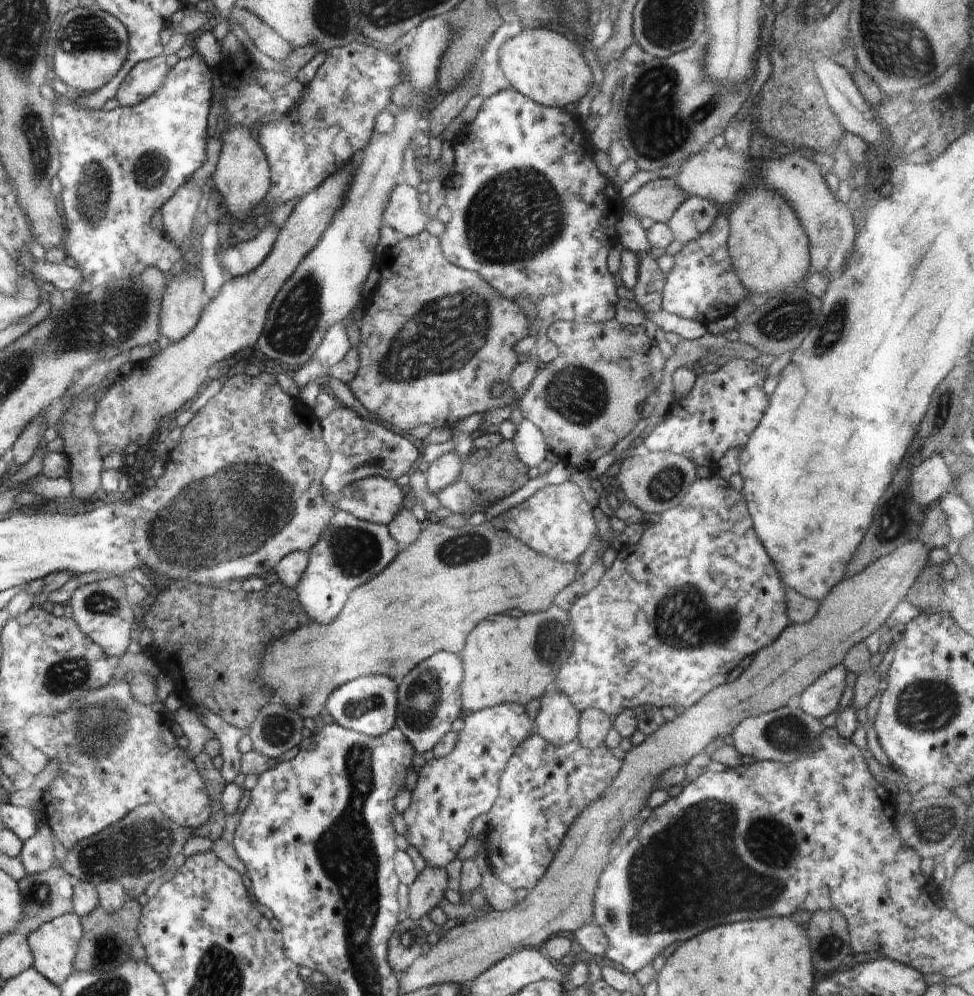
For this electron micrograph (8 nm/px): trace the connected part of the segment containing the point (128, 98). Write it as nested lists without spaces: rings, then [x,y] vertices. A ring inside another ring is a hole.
[[[165,55],[141,61],[130,70],[130,78],[122,84],[122,92],[118,92],[118,100],[122,106],[136,106],[150,94],[154,94],[164,82],[169,67],[165,63]]]

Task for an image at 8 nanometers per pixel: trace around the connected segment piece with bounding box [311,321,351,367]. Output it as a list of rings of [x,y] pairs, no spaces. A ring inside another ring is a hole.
[[[337,322],[326,331],[320,346],[316,348],[316,352],[311,358],[311,362],[331,367],[348,352],[350,347],[344,323]]]

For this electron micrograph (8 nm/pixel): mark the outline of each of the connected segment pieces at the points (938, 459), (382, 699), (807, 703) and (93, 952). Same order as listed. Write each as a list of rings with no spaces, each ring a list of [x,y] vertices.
[[[943,453],[932,454],[912,472],[912,496],[924,509],[951,491],[954,478],[944,463]]]
[[[366,676],[366,678],[356,678],[336,688],[328,696],[324,708],[334,718],[334,723],[376,737],[395,726],[397,704],[398,684],[394,680],[390,680],[388,676]]]
[[[842,663],[833,666],[828,672],[825,672],[802,692],[800,696],[800,706],[806,714],[810,714],[813,718],[824,720],[833,713],[835,714],[840,710],[843,705],[844,698],[842,692],[846,688],[846,674],[847,670]]]
[[[127,897],[124,906],[108,914],[102,906],[98,905],[90,914],[82,917],[82,940],[78,952],[73,960],[73,968],[78,972],[98,972],[98,970],[112,970],[118,962],[126,962],[132,958],[132,946],[138,938],[138,923],[142,906],[134,897]]]

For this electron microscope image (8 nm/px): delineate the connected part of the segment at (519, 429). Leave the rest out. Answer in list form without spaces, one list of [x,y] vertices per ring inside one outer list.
[[[523,419],[515,425],[512,442],[518,458],[528,467],[539,466],[546,458],[550,457],[550,451],[544,442],[543,434],[530,422]]]

